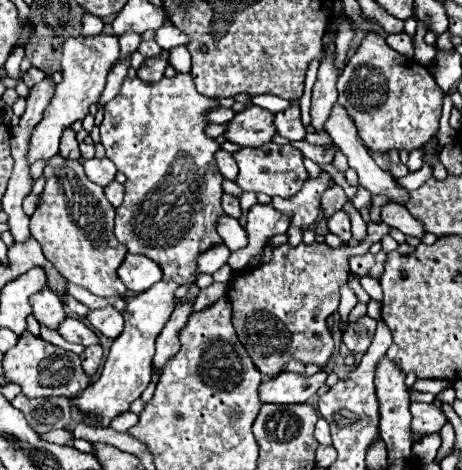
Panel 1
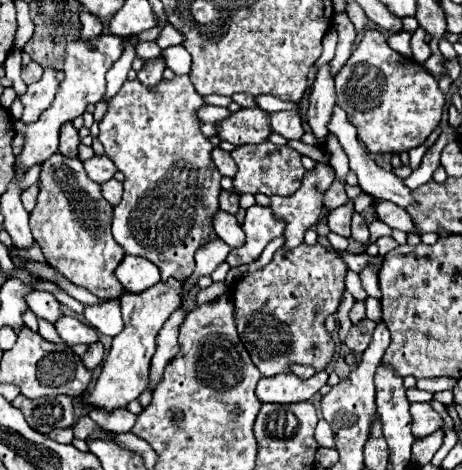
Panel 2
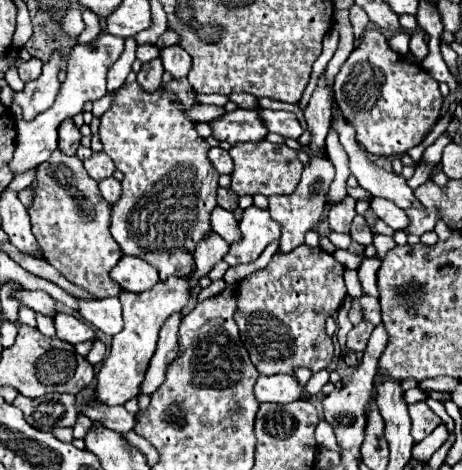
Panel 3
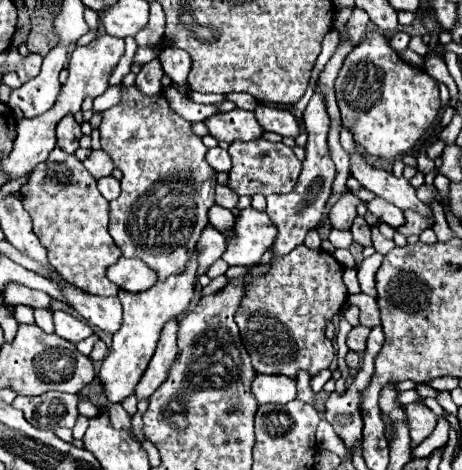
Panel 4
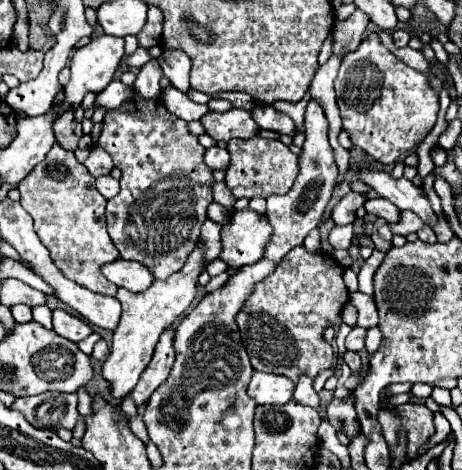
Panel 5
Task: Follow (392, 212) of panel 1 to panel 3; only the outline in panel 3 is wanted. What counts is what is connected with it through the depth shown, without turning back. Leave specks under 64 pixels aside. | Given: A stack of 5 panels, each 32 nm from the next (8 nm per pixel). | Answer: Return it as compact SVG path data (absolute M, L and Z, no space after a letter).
M372 198L372 204L370 206L372 206L374 214L380 220L384 220L390 228L394 228L394 230L406 230L410 226L410 220L408 220L406 212L402 208L398 208L394 202Z

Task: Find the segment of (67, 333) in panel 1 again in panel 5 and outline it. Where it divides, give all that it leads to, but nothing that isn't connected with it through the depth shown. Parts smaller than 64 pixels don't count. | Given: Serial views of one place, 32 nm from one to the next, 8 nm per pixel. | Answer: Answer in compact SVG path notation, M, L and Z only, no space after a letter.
M54 310L54 332L70 342L80 342L92 334L92 328L88 322L80 320L64 310Z

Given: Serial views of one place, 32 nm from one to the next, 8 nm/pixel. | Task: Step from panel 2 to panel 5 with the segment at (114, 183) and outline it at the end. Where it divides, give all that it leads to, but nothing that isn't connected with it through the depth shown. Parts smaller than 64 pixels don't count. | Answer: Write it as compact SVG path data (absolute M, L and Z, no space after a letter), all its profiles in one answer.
M100 176L100 180L96 180L96 188L104 198L114 198L120 192L120 184L118 180L114 180L112 176Z

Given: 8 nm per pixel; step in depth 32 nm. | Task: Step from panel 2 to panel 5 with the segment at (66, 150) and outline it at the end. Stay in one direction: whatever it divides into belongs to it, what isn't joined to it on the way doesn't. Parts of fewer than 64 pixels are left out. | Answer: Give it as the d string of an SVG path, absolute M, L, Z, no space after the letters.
M64 112L64 116L60 116L58 124L54 126L56 132L56 142L64 148L74 152L78 148L78 140L82 138L82 126L80 122L74 120L74 112Z

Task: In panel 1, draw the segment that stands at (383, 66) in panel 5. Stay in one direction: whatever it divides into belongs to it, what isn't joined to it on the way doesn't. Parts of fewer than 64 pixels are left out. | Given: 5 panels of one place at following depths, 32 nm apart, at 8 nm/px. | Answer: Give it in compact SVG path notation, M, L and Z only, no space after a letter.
M366 34L362 46L356 50L356 54L350 58L346 68L340 72L338 80L338 102L348 110L348 114L354 118L358 136L370 150L388 152L390 148L396 150L416 150L422 148L436 132L438 132L438 120L442 114L442 96L444 92L434 82L434 76L430 70L420 66L418 62L400 56L396 50L392 50L386 40L378 34Z

